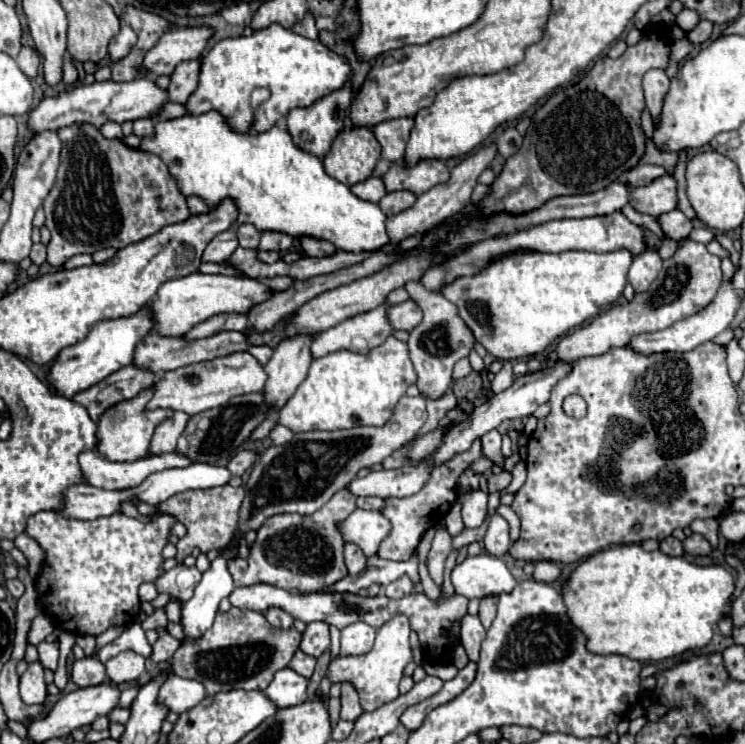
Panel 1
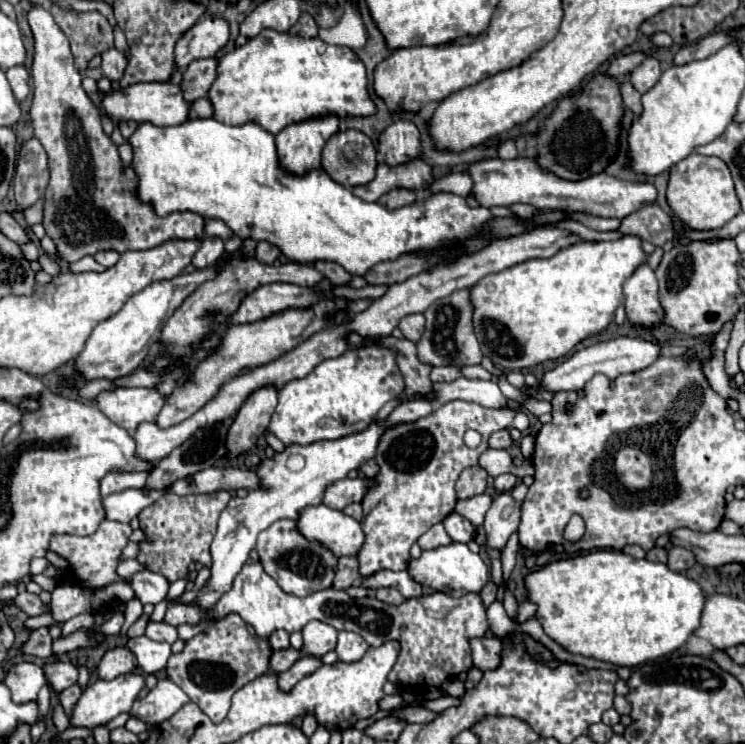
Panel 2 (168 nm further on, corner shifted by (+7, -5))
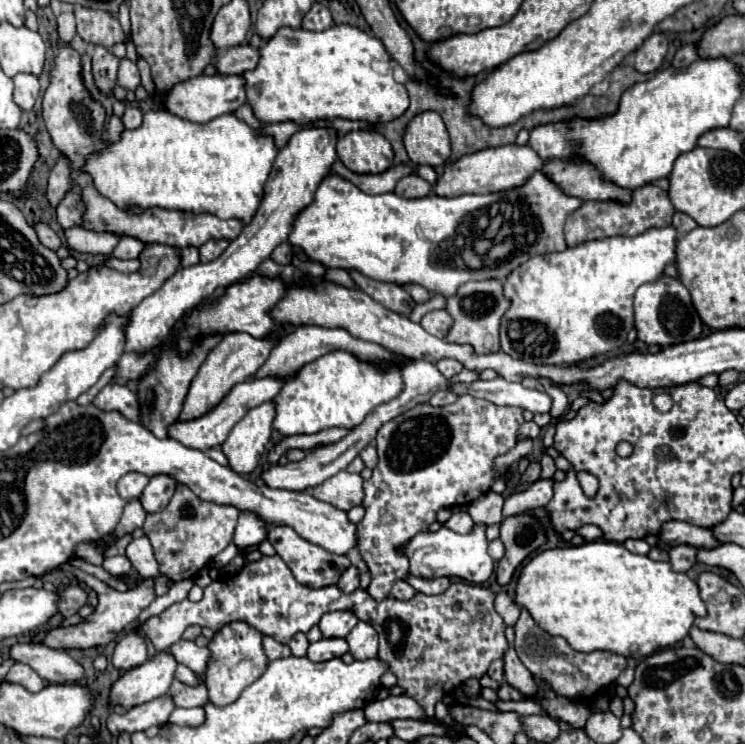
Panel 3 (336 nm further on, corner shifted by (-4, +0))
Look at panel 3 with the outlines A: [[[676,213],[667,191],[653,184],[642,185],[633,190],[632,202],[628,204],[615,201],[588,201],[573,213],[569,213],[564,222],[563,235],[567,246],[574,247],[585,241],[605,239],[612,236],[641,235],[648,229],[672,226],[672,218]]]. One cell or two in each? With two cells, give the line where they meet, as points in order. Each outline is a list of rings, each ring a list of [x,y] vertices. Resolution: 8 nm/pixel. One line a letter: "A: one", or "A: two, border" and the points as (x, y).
A: one

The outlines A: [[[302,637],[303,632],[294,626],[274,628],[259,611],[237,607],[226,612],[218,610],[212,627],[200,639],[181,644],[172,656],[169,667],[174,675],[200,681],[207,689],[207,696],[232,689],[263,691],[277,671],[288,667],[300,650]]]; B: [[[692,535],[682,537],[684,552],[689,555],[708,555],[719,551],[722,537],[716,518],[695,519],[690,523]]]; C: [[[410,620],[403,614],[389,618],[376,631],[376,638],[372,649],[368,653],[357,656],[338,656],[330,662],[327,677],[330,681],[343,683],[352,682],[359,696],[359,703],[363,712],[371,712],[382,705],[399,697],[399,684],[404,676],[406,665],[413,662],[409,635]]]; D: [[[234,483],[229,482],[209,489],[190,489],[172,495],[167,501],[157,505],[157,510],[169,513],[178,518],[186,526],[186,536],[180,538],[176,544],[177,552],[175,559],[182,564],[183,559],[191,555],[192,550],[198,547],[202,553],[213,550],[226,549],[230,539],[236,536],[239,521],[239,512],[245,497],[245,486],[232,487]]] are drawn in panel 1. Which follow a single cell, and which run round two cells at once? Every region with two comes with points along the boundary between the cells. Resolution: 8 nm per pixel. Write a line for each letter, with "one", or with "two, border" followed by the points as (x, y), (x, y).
A: one
B: two, border (692, 533), (698, 532), (701, 534), (714, 551)
C: one
D: one

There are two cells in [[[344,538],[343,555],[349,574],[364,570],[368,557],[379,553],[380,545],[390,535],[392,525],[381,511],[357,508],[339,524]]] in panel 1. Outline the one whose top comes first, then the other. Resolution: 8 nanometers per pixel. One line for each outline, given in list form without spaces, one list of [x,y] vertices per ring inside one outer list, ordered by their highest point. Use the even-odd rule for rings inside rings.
[[[357,508],[339,524],[344,542],[358,545],[366,558],[376,556],[380,545],[390,535],[392,525],[381,511]]]
[[[345,542],[343,555],[349,574],[360,573],[360,570],[364,570],[367,558],[358,545],[355,545],[355,543]]]

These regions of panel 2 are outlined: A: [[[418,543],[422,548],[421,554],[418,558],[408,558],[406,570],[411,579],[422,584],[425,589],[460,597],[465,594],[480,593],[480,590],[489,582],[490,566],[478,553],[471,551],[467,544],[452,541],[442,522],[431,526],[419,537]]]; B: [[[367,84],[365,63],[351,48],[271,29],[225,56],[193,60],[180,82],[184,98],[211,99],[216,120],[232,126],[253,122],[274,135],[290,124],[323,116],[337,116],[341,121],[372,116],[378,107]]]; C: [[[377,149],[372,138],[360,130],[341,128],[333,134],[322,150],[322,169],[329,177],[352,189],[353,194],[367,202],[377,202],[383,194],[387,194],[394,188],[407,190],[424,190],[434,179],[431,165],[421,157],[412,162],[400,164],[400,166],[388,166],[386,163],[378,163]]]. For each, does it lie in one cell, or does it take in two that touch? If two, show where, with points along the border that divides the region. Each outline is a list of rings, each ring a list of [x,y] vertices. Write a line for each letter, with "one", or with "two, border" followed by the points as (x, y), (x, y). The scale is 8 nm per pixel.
A: two, border (452, 541), (446, 545), (438, 545), (422, 550)
B: two, border (219, 56), (217, 59), (217, 74), (208, 89), (208, 96)
C: two, border (378, 163), (374, 176), (368, 182), (356, 185), (352, 189)

